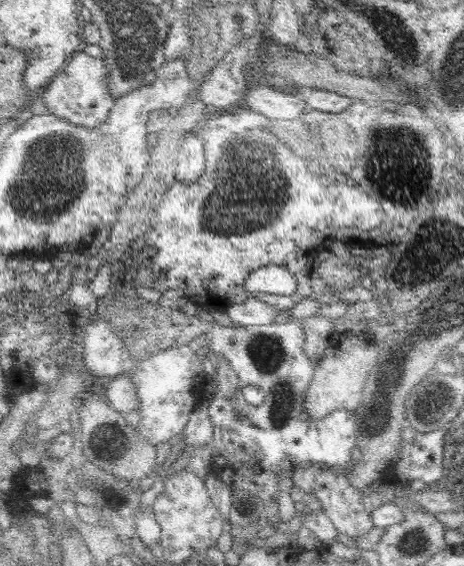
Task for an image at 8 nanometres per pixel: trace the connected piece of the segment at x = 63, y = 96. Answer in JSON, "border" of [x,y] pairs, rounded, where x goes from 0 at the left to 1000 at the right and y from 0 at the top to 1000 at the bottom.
{"border":[[[170,90],[123,125],[112,145],[86,163],[86,168],[103,198],[131,207],[149,219],[175,226],[218,226],[231,216],[231,205],[248,187],[250,175],[235,163],[231,141],[224,102],[203,102],[188,92]]]}

